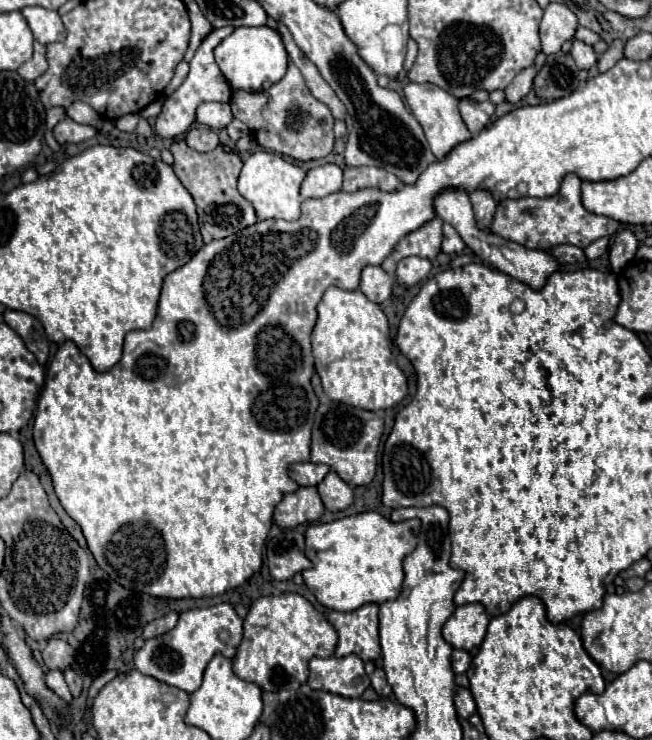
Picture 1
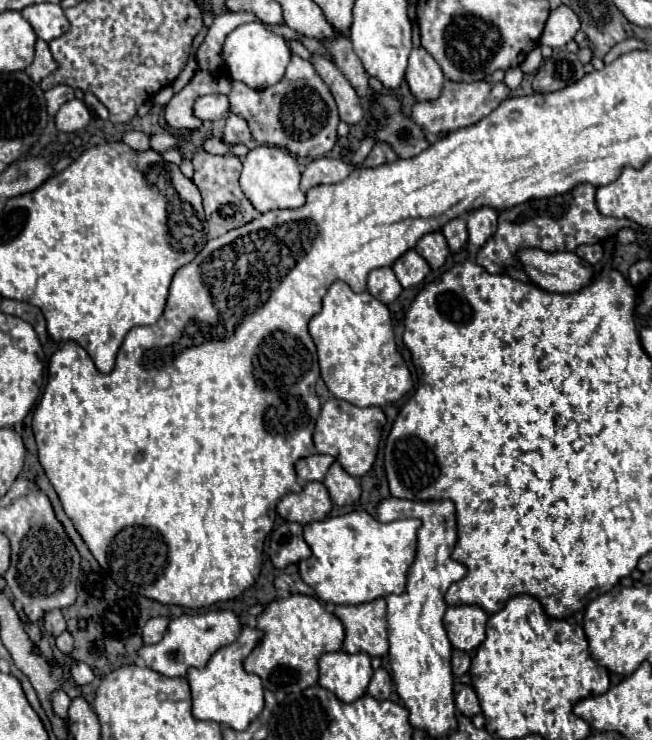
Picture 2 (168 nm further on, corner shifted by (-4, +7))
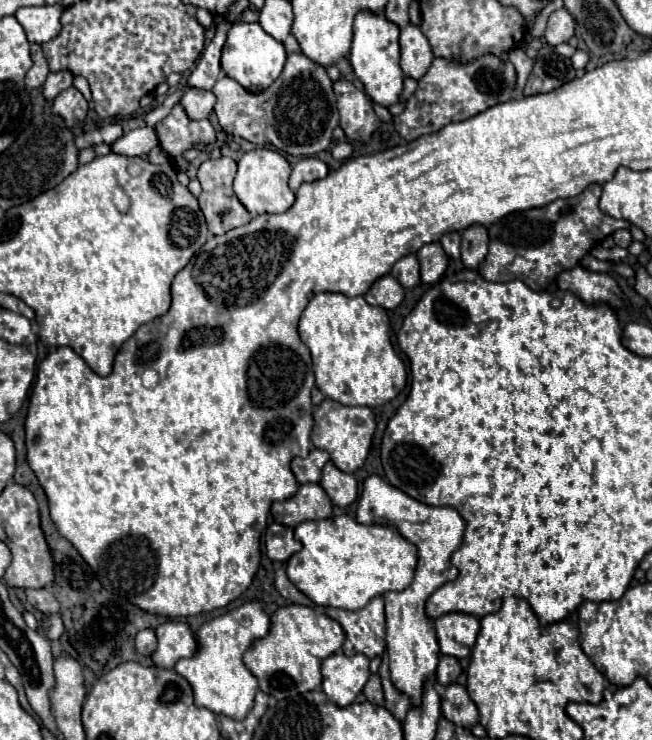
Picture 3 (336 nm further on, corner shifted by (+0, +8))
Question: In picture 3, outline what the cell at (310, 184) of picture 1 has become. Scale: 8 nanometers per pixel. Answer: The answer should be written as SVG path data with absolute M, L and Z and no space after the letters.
M301 158L293 166L293 172L291 172L291 178L289 178L289 188L295 192L303 182L319 180L319 178L327 176L327 172L329 172L327 164L321 162L319 158Z

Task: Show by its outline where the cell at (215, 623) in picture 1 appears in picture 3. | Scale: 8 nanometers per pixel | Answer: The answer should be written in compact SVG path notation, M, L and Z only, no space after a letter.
M165 622L155 628L159 646L151 660L159 668L173 668L179 658L189 658L197 650L197 640L185 622Z

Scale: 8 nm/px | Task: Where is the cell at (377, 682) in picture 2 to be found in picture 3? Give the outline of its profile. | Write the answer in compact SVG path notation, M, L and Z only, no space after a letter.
M373 674L369 678L369 682L365 684L363 688L363 694L365 698L371 702L371 704L377 704L377 706L383 706L383 688L381 688L381 680L377 674Z

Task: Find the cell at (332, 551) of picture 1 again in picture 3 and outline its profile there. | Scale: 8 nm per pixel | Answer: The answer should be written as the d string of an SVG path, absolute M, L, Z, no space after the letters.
M343 514L325 520L303 522L295 528L295 538L303 544L303 548L287 560L287 576L317 606L361 610L369 604L371 598L379 594L385 594L389 590L405 590L415 576L417 548L411 542L403 540L393 526L363 526L351 516Z

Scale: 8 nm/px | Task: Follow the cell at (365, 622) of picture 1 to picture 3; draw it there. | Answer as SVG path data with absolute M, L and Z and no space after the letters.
M375 596L361 610L327 608L325 614L337 620L347 634L343 644L345 654L365 654L367 658L375 658L383 654L385 650L383 596Z

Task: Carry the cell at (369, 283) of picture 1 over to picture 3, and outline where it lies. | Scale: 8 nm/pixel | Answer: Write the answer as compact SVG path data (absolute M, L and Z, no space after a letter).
M387 274L387 276L379 278L371 286L371 290L365 294L365 300L369 304L373 304L373 306L381 306L385 310L393 310L393 308L397 308L401 304L403 296L405 296L403 286L391 274Z

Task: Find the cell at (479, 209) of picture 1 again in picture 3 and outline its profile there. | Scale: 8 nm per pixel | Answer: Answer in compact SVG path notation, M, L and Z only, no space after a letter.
M471 226L461 232L461 260L465 268L477 270L479 264L487 256L487 244L489 244L489 234L485 226Z

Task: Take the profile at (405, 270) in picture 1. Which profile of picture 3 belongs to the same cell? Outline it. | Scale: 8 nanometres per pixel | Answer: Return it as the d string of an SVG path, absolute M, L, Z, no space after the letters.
M407 254L403 256L391 270L391 276L395 276L395 280L399 280L399 284L403 288L413 288L415 284L419 284L419 262L415 254Z

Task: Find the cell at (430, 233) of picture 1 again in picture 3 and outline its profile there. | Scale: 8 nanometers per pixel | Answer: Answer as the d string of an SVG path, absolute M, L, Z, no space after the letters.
M439 242L425 244L417 252L417 260L421 264L421 282L425 282L425 284L437 284L447 268L447 262L449 262L449 258L443 252Z

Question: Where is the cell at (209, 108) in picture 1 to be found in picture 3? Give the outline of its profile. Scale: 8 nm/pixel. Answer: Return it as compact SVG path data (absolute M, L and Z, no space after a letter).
M189 88L181 96L181 106L185 108L185 112L191 120L207 118L213 112L213 104L215 104L215 94L209 90Z

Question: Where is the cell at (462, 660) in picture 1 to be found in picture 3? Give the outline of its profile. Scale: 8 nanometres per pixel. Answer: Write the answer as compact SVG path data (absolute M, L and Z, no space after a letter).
M441 656L441 658L439 658L437 670L435 670L435 680L437 680L441 686L453 684L459 674L461 674L459 660L455 660L453 656Z

